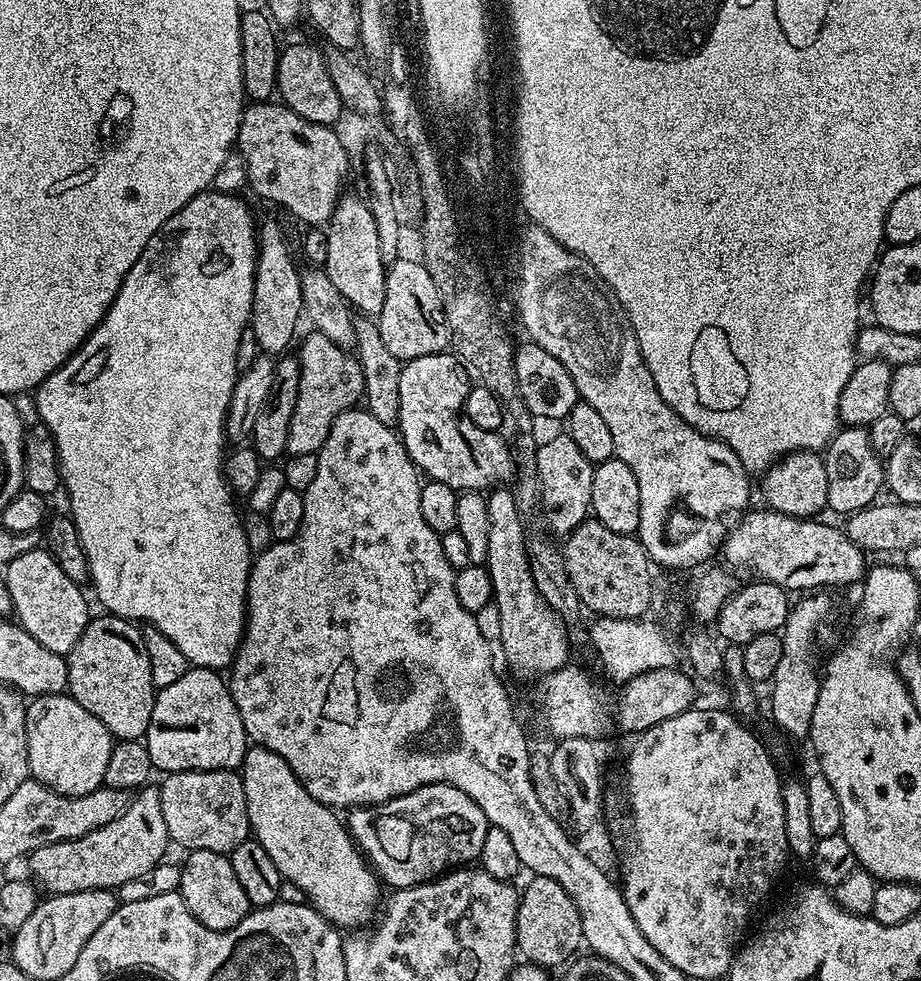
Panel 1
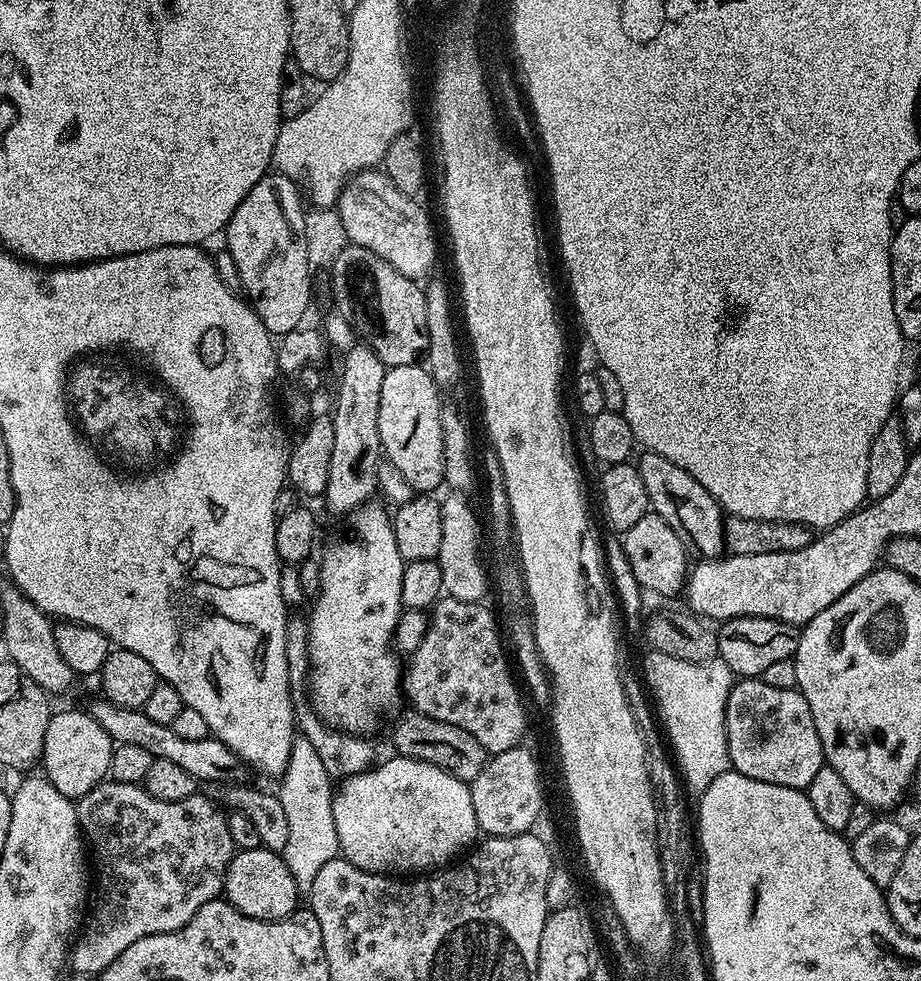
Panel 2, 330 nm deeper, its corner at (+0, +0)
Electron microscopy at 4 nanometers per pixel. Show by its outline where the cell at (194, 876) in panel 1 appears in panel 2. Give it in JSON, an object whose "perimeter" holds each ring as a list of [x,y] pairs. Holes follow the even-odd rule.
{"perimeter":[[[263,846],[254,850],[239,850],[232,857],[226,870],[222,896],[239,912],[255,920],[284,920],[298,908],[298,889],[283,855]]]}

